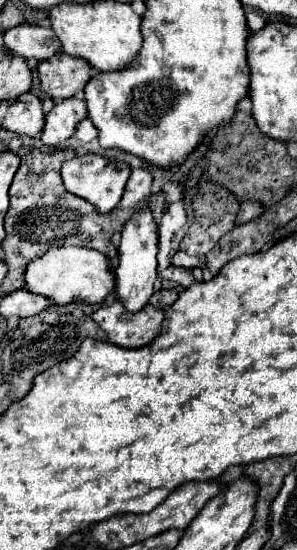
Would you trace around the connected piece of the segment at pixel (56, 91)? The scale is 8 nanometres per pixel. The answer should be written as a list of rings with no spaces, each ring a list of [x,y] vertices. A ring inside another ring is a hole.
[[[63,51],[45,59],[37,67],[41,89],[55,101],[73,97],[83,91],[91,79],[91,65]]]

